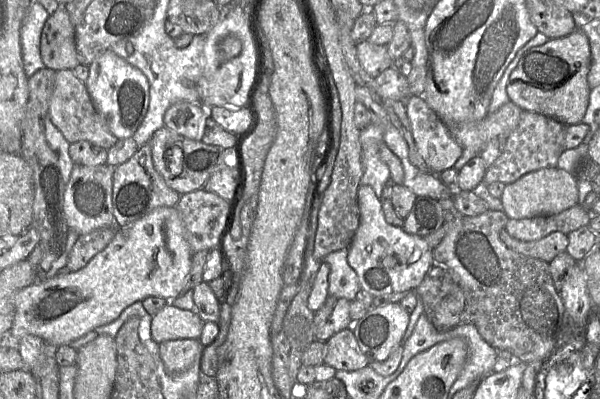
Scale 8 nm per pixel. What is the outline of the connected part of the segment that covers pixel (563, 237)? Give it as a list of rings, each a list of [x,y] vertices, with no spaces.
[[[504,229],[500,232],[500,238],[508,248],[548,263],[558,254],[567,251],[569,245],[568,235],[562,232],[552,232],[546,237],[535,241],[521,241],[512,237]]]

